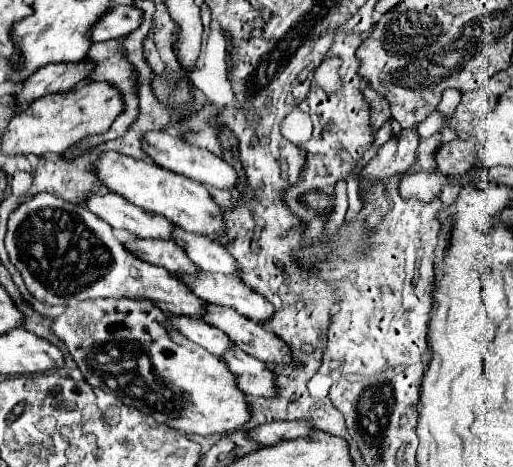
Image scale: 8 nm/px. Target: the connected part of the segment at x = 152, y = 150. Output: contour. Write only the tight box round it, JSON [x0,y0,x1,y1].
[142,132,238,190]

